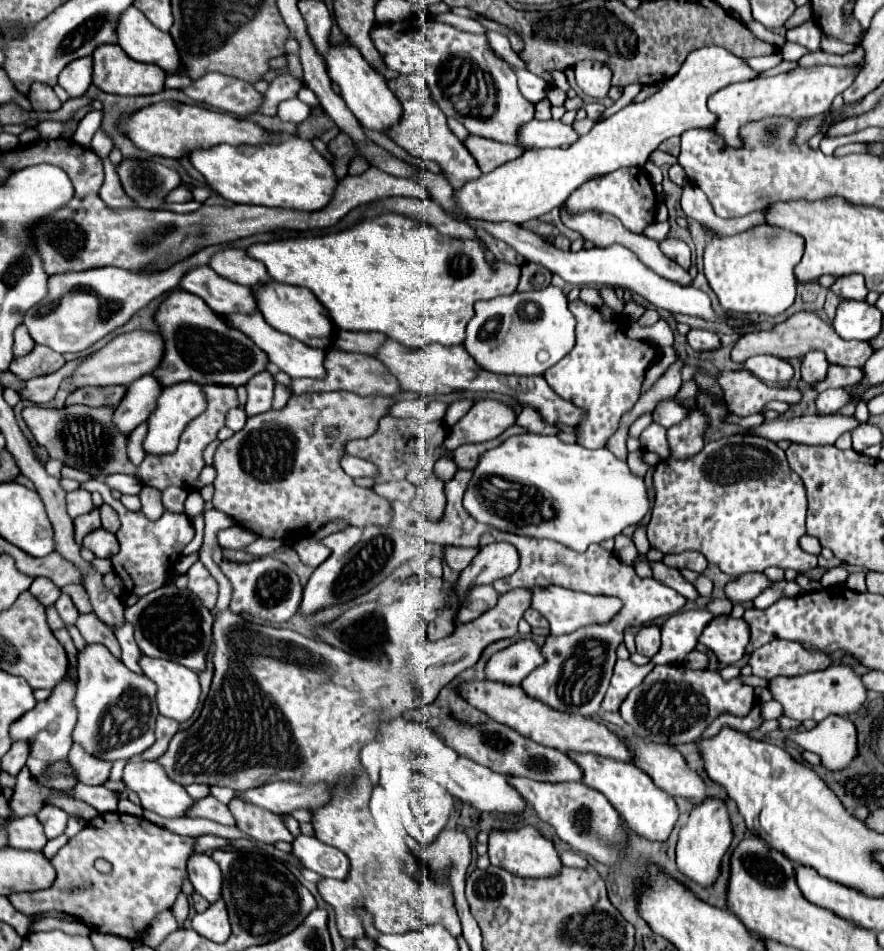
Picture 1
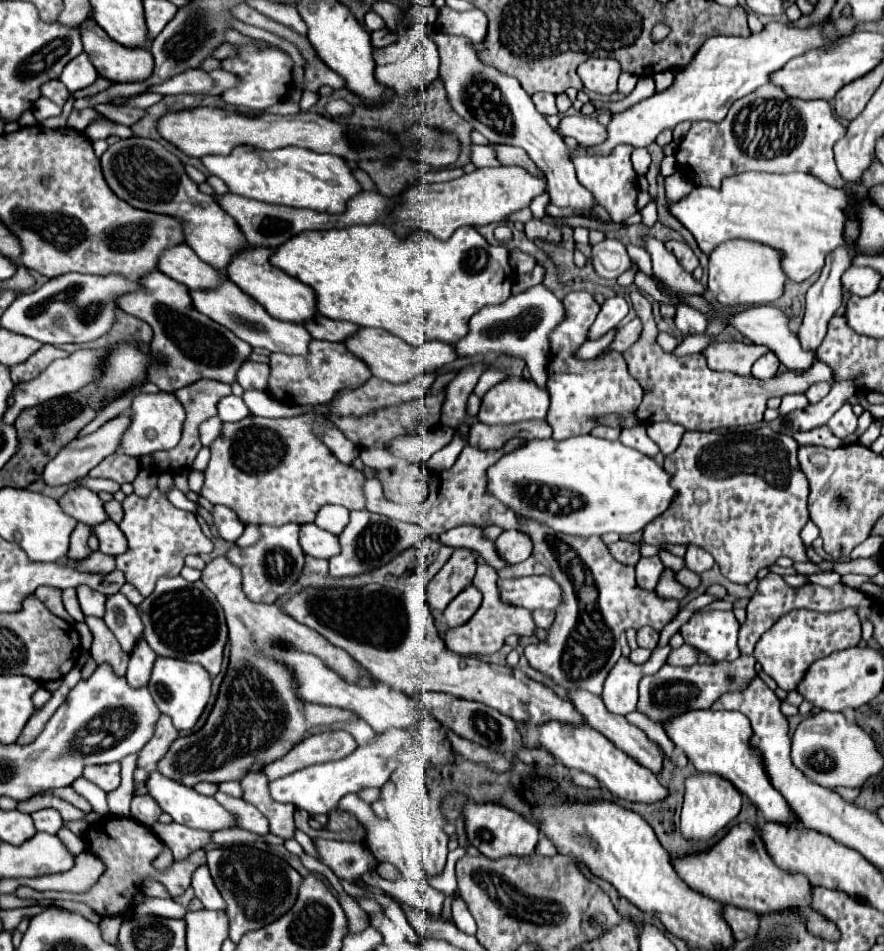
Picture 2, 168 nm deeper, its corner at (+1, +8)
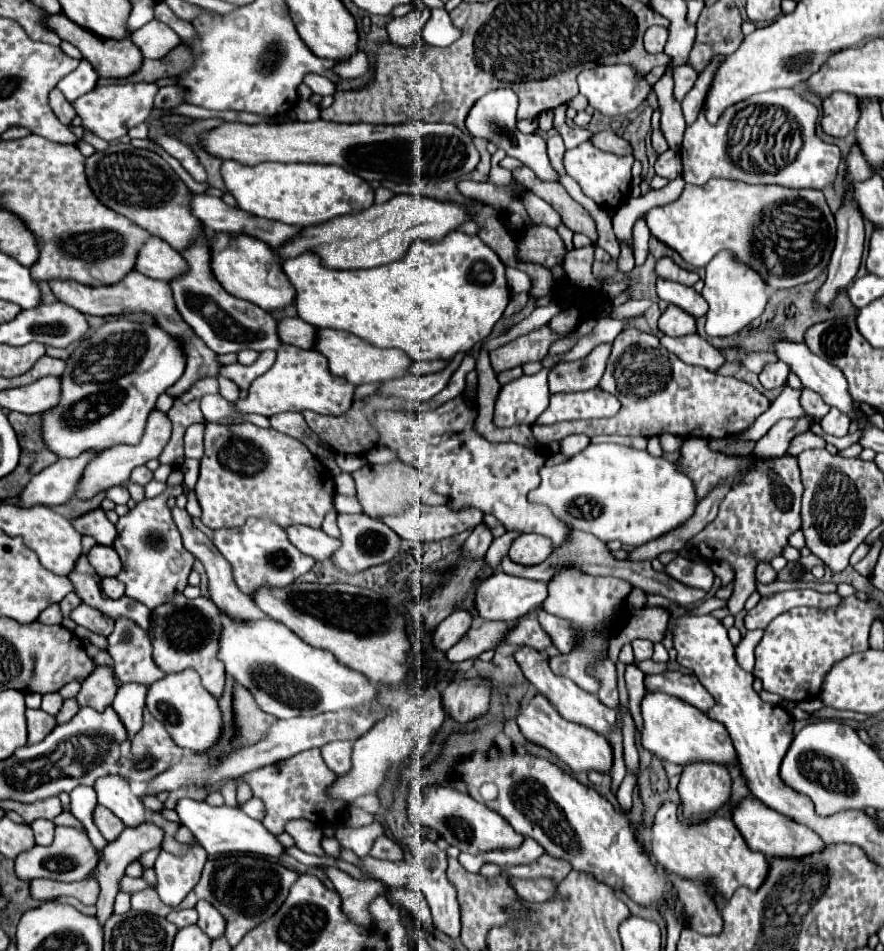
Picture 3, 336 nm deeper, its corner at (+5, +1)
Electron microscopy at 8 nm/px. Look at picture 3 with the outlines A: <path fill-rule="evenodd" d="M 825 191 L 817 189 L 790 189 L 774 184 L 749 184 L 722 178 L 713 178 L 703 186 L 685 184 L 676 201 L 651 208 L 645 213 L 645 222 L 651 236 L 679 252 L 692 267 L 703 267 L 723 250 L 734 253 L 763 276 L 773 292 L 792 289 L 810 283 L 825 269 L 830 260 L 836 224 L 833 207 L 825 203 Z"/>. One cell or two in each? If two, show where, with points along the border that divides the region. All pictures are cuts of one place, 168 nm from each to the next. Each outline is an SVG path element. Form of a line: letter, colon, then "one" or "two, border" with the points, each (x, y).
A: one

